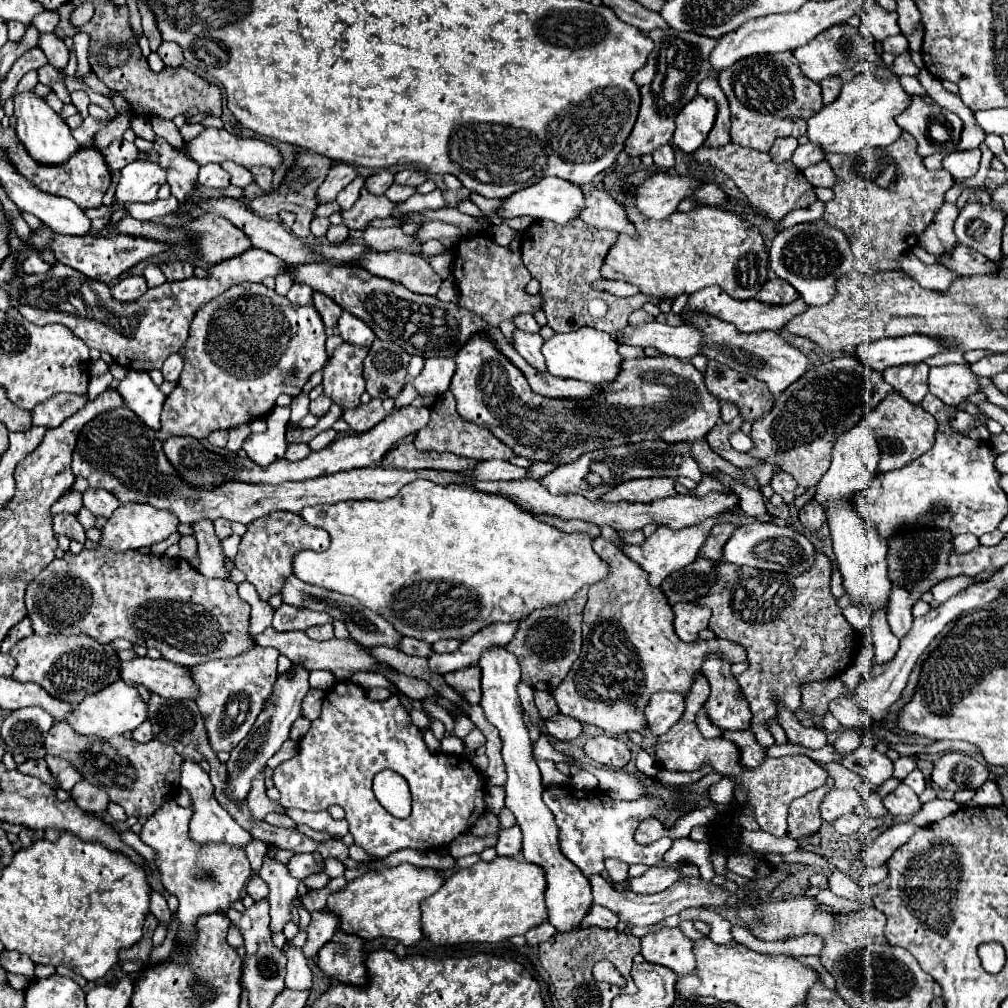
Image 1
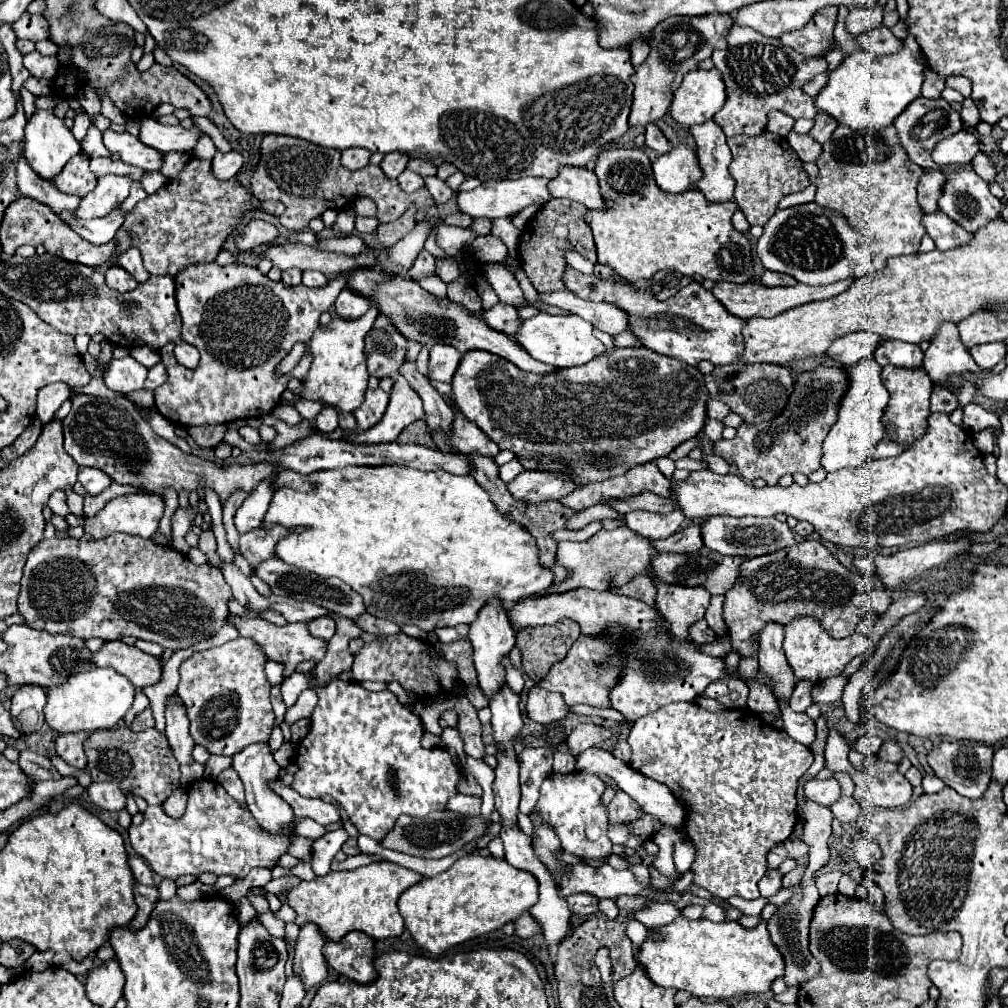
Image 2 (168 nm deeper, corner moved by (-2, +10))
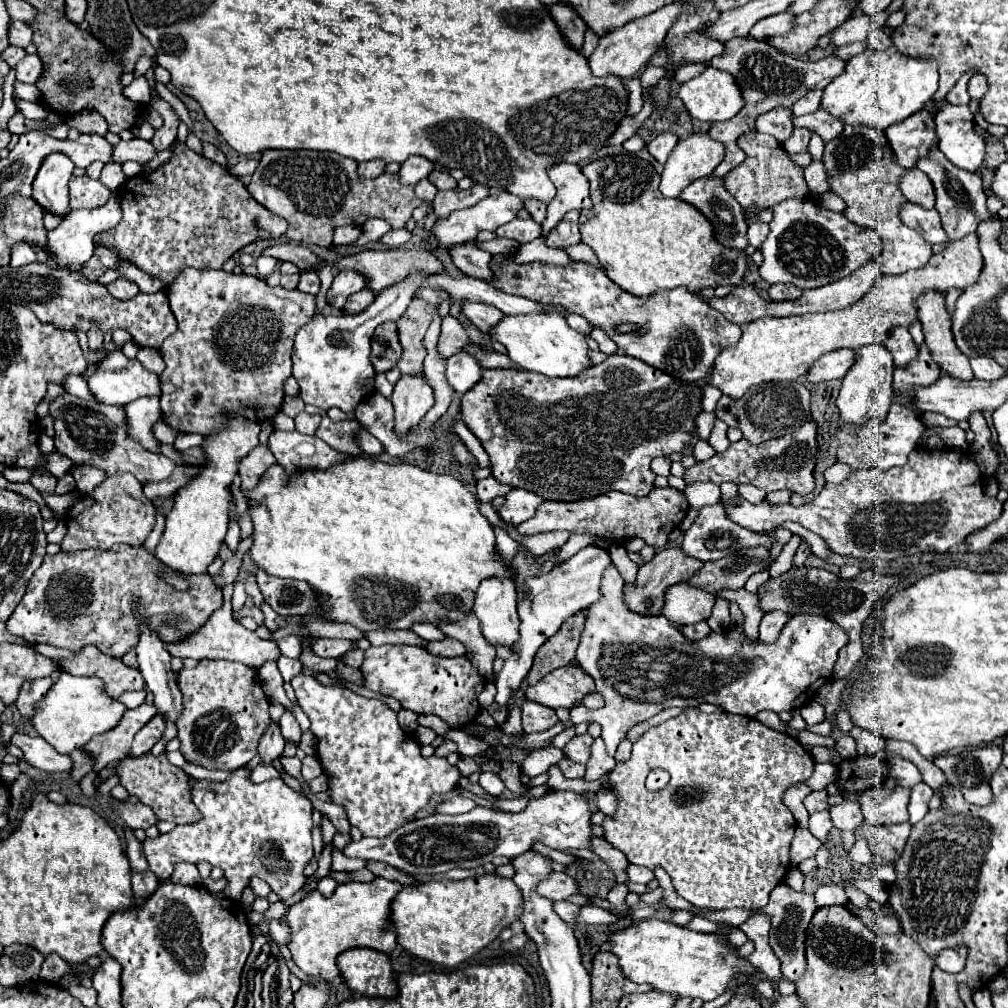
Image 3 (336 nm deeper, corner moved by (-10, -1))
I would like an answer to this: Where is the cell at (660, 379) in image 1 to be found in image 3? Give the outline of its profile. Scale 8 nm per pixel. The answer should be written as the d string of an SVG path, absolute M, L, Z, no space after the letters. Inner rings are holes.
M612 354L606 362L596 364L594 368L588 368L586 374L576 376L576 378L548 378L538 372L526 372L526 370L500 370L500 368L484 370L482 380L474 388L470 388L470 392L466 392L462 396L460 414L462 414L462 420L466 422L466 426L470 428L470 432L482 442L484 450L490 456L490 466L492 466L494 478L502 484L526 488L546 500L582 500L582 498L594 498L594 496L606 494L610 490L620 490L620 492L628 492L634 496L646 496L654 488L654 480L656 480L656 474L652 472L650 462L658 456L670 458L676 452L682 454L692 444L694 436L692 436L692 432L688 432L684 428L696 428L696 418L698 418L698 414L702 414L702 390L694 382L682 382L642 360L636 360L634 356Z

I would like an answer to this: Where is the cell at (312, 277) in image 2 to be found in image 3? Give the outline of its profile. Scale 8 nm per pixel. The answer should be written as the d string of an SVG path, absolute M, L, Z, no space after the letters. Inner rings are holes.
M314 270L302 272L298 290L300 290L300 292L306 292L306 294L318 294L318 292L320 292L320 278L318 278L318 272L314 272Z

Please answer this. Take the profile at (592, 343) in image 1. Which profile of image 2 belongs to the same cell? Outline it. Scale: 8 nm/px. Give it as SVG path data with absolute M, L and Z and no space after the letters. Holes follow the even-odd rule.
M540 311L538 315L524 319L514 341L522 345L536 361L542 361L552 367L578 367L598 357L606 347L592 335L592 325L578 315L548 315Z

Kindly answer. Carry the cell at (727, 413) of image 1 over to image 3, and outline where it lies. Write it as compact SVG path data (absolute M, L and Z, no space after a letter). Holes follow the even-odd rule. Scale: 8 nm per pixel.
M702 412L696 419L696 435L700 440L708 440L712 430L714 430L716 414L714 412Z

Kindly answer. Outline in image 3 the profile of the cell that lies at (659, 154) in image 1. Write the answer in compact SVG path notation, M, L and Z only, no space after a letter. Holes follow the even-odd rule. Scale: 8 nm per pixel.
M662 132L662 134L658 134L658 136L648 144L648 152L650 152L660 164L664 164L676 144L678 144L678 138L676 138L674 134Z

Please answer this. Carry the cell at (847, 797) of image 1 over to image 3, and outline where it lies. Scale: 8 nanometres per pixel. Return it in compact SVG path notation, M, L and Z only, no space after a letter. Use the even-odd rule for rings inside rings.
M820 790L820 792L810 792L806 798L804 798L804 806L810 814L814 812L820 812L820 810L830 810L830 804L828 804L828 792L826 790Z

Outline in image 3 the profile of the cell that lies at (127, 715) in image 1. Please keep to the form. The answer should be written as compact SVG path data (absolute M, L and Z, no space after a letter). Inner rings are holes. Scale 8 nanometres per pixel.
M62 672L52 684L46 700L38 706L32 726L60 754L70 754L72 750L78 750L90 742L92 736L114 730L126 710L128 708L120 700L114 700L106 694L104 682L100 678L84 678Z

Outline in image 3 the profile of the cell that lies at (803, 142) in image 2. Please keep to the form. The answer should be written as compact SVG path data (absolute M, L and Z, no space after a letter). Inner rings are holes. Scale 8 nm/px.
M796 128L794 134L790 136L790 140L786 140L782 146L784 146L790 154L802 154L802 152L808 152L808 142L810 142L810 130L806 130L806 128Z

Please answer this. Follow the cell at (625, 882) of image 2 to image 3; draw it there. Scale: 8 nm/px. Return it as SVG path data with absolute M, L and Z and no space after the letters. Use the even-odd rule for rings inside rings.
M554 872L554 876L550 876L548 880L544 880L538 886L538 892L542 892L542 896L550 898L550 900L568 900L578 892L578 880L574 880L568 874L562 872Z

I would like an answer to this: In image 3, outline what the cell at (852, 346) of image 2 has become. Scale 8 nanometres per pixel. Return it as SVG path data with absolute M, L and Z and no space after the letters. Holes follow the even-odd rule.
M852 348L828 352L826 356L822 356L822 360L818 360L818 364L814 364L814 368L810 368L806 380L808 382L842 380L848 374L848 370L854 366L854 362L856 362L856 350Z

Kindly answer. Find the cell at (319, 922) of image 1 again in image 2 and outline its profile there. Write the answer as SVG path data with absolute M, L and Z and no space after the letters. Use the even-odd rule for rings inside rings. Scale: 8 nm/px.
M308 923L300 929L292 967L294 967L294 973L302 975L302 983L306 983L306 991L320 985L328 977L322 945L324 945L324 937L314 923Z

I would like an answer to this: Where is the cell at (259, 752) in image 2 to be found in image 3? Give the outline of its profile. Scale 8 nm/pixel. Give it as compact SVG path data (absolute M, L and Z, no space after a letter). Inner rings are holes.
M272 722L266 736L262 736L260 746L258 746L260 764L272 764L276 758L282 756L284 746L286 746L286 742L284 742L284 738L280 734L280 728L278 728L278 724Z

